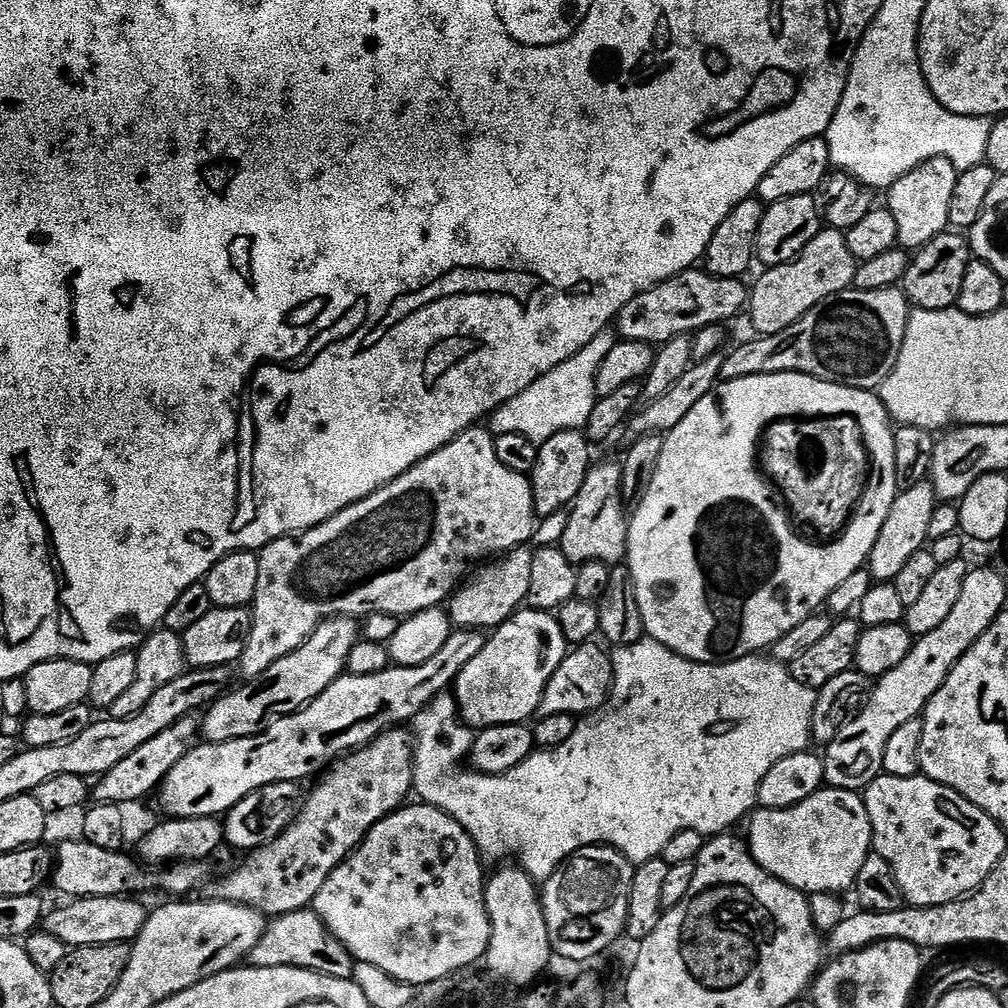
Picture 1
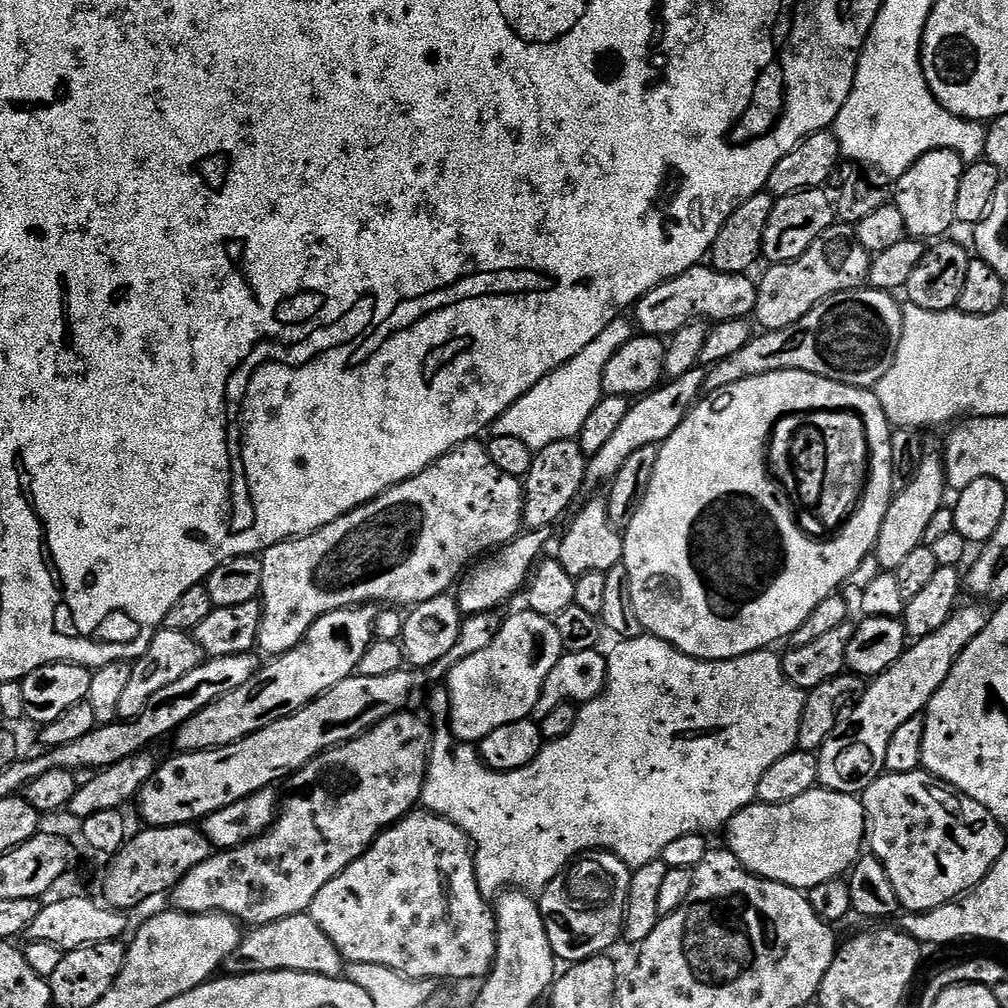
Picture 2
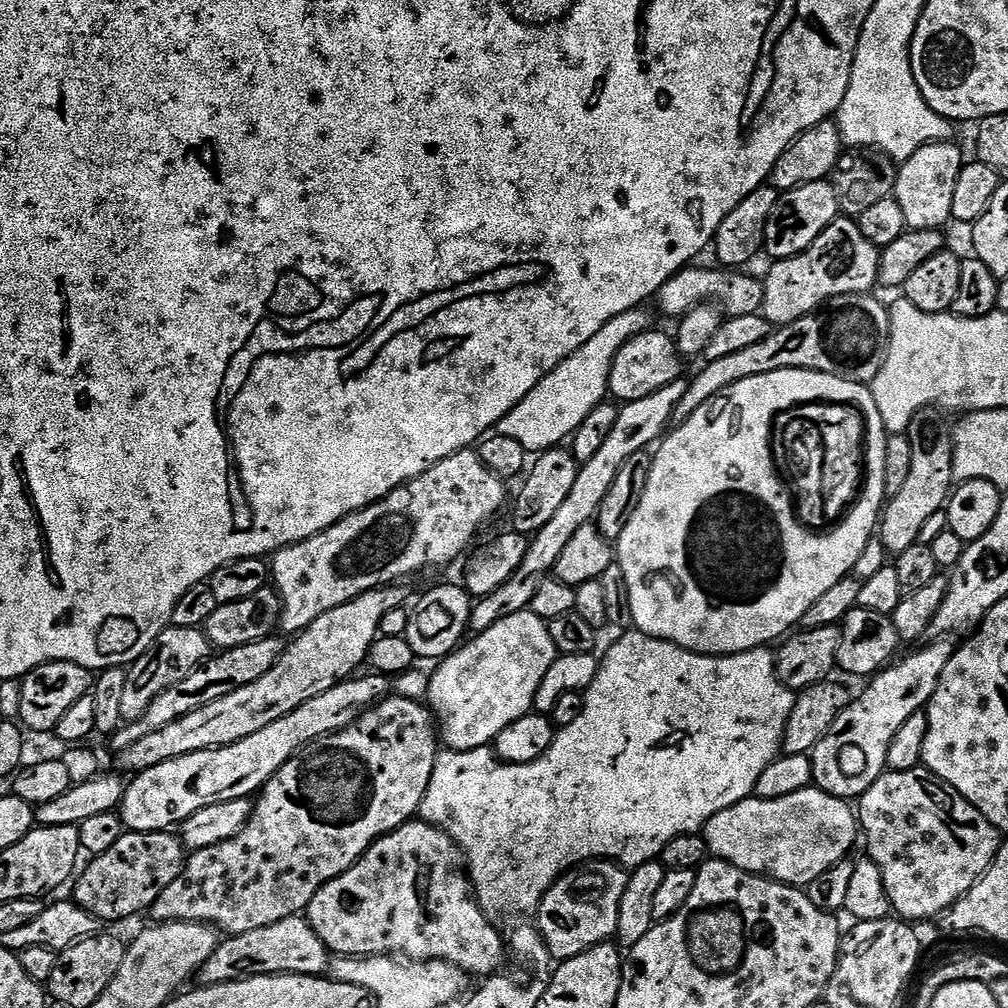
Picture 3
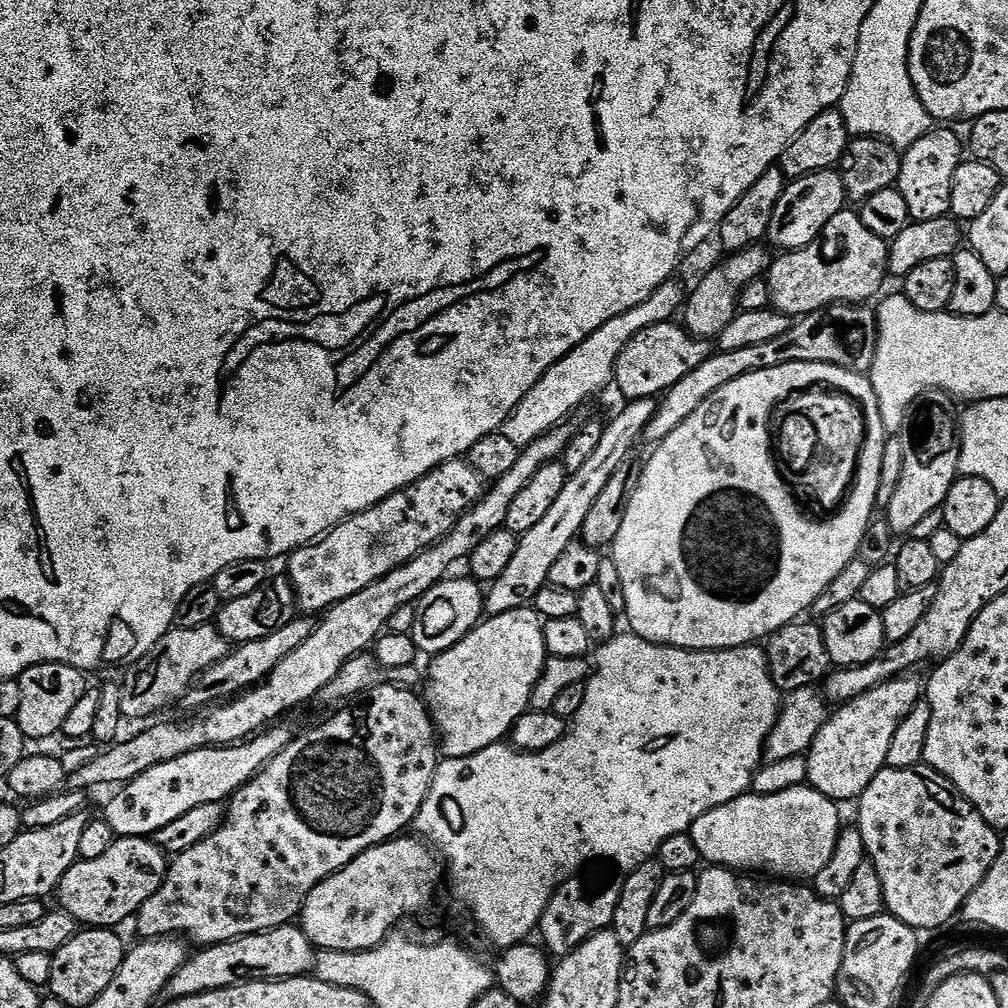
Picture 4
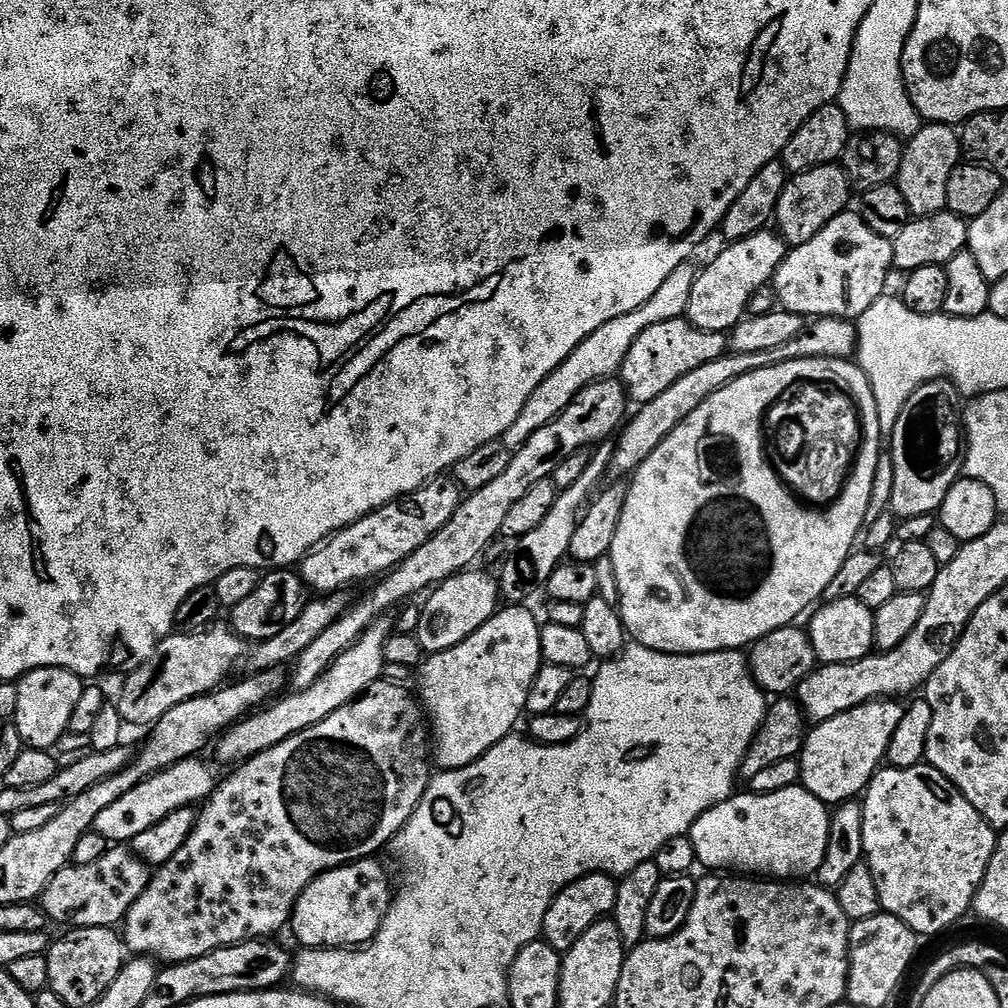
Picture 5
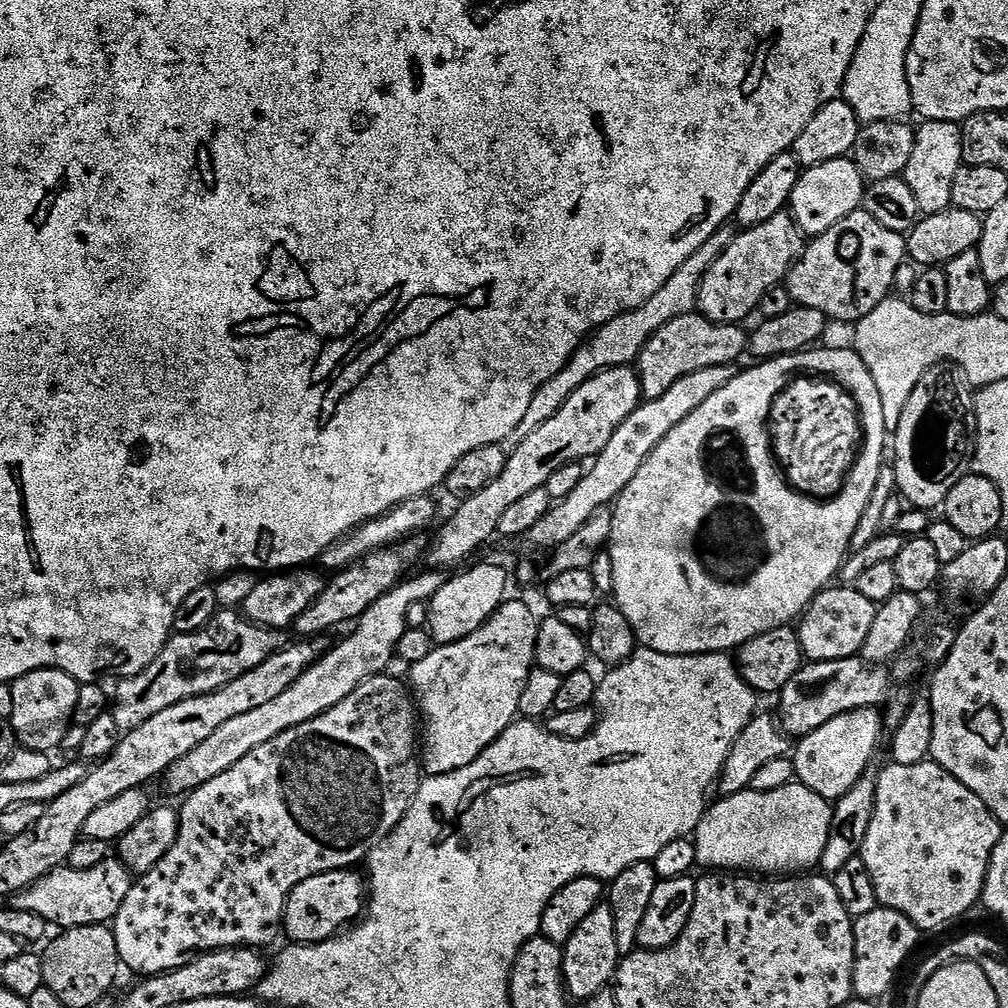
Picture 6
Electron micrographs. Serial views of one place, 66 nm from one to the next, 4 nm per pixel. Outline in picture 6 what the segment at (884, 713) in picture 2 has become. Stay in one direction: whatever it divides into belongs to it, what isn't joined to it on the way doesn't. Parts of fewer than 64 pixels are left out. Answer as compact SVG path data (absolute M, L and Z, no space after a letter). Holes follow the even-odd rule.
M863 708L846 714L838 714L838 718L830 718L826 726L818 726L808 736L799 737L797 746L790 759L796 767L795 779L805 784L814 794L818 794L829 802L841 800L858 778L869 769L868 762L876 750L880 730L884 728L882 716L876 708Z

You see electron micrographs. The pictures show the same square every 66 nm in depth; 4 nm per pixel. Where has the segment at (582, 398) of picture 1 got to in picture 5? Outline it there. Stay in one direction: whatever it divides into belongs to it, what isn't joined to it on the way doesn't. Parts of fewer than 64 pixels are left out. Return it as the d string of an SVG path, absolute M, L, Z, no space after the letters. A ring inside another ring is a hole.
M691 263L678 266L678 270L674 270L674 274L670 274L670 278L662 282L662 286L658 286L658 294L654 294L650 302L638 306L638 310L630 310L630 314L622 314L622 318L614 318L614 322L606 322L606 326L598 326L598 330L594 330L590 338L581 342L571 352L570 358L548 376L542 386L530 396L529 402L518 416L518 421L510 426L510 430L502 438L505 446L516 451L527 442L530 434L563 413L566 406L586 385L615 377L626 362L626 356L630 354L632 343L642 334L642 330L658 326L658 322L681 319L687 313L692 287L698 275L697 269L692 267Z

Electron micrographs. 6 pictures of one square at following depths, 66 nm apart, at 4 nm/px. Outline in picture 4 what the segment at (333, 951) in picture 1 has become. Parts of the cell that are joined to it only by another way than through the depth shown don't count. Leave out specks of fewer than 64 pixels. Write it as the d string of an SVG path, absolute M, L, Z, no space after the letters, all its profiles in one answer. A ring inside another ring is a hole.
M295 923L283 924L230 942L209 944L193 951L188 961L178 966L174 978L166 982L162 1000L170 1006L182 998L226 990L250 980L289 980L295 976L306 976L313 971L317 955L317 949L312 947L310 938L306 938L304 931Z

